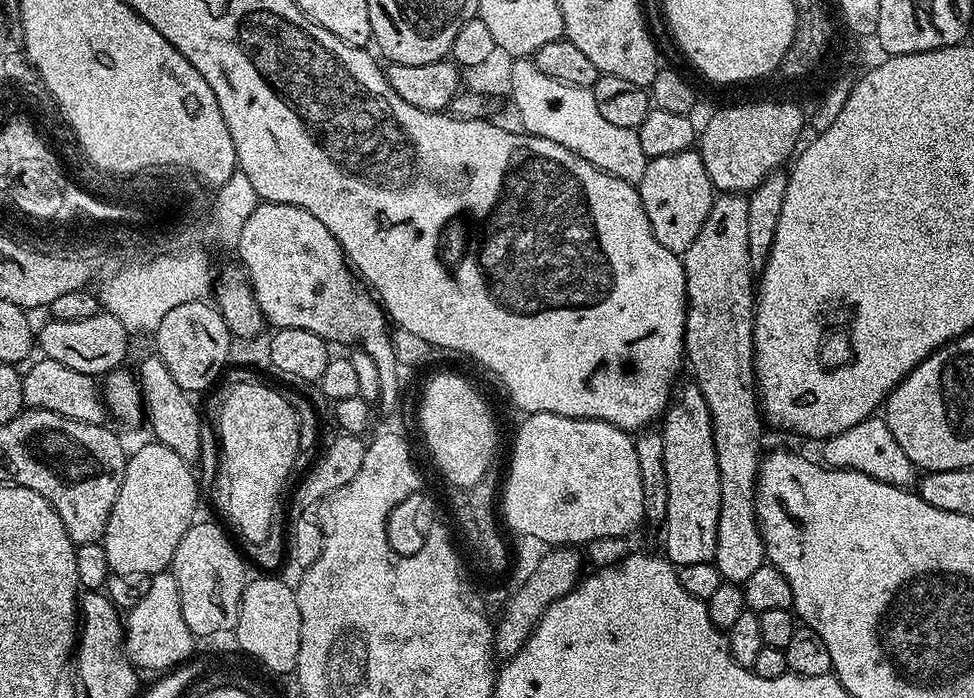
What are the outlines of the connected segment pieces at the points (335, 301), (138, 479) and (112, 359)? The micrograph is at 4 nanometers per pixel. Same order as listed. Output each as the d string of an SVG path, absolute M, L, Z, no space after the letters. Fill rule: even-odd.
M260 202L254 214L246 218L246 226L242 226L242 234L236 239L234 248L240 251L239 263L248 273L254 298L265 321L273 329L310 330L310 334L318 334L318 338L333 345L350 344L365 351L378 368L381 382L379 415L380 412L384 416L390 415L400 400L401 372L392 363L396 360L396 352L393 333L388 332L390 320L379 299L350 267L334 234L330 234L310 210L293 204Z
M149 442L136 453L128 456L128 465L122 478L122 486L118 490L118 498L114 502L114 510L106 522L103 546L106 550L106 562L112 572L118 574L146 574L155 576L169 567L174 558L174 550L178 550L178 542L182 542L182 534L194 523L192 516L196 512L196 503L200 500L200 492L196 489L196 476L192 473L193 465L187 460L178 458L174 450L166 446Z
M101 312L94 318L86 318L82 322L64 322L49 319L48 325L38 332L38 348L47 359L62 362L62 366L70 366L70 370L78 370L87 376L103 377L109 372L115 372L125 363L128 356L128 339L130 333L118 318Z

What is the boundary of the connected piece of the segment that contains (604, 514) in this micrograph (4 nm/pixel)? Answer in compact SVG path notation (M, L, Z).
M533 412L523 417L520 429L516 432L516 441L512 444L512 461L506 464L506 475L502 480L502 498L504 494L504 518L502 520L513 528L515 535L530 534L531 537L542 538L548 546L585 546L594 538L627 537L640 523L645 523L644 503L642 502L642 477L638 474L638 454L636 441L624 429L610 422L601 420L583 420L559 416L549 412Z

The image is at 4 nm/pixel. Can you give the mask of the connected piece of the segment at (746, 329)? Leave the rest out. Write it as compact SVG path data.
M725 192L717 195L710 206L710 214L706 214L706 222L702 222L702 230L694 242L682 253L684 262L684 273L686 274L686 294L688 295L688 309L686 310L686 322L684 323L684 355L686 357L687 367L692 367L691 379L702 390L702 398L706 398L706 406L710 410L712 419L712 433L714 434L714 450L718 458L718 478L720 479L720 509L718 510L718 538L716 539L716 558L715 566L720 572L721 581L744 585L758 570L766 563L764 554L764 543L760 533L760 523L756 520L756 476L760 473L760 461L762 451L760 452L760 424L762 425L762 413L758 403L758 389L756 387L756 372L753 361L752 346L752 319L756 313L756 288L754 287L754 269L750 262L750 246L747 236L747 215L748 197L744 194L735 192Z

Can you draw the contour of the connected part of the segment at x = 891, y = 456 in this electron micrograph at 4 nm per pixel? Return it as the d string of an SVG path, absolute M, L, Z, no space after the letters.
M873 414L867 420L858 422L858 426L850 426L850 430L842 430L842 434L832 436L823 441L823 463L829 468L853 468L878 482L886 482L890 486L908 488L918 480L916 465L906 458L902 446L894 442L894 434L890 434L888 424L879 415Z

